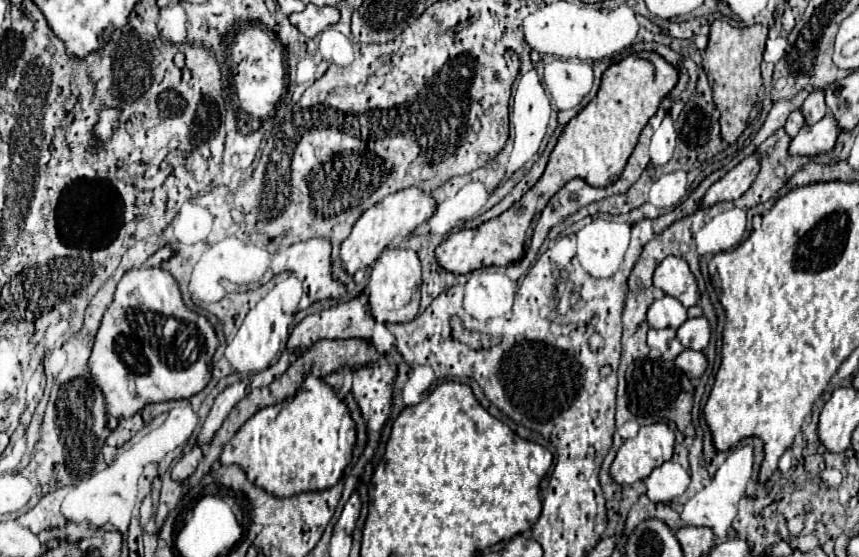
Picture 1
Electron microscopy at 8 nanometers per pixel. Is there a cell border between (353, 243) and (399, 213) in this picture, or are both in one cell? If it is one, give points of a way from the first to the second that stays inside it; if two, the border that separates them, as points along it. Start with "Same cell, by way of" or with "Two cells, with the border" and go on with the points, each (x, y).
Same cell, by way of (377, 231)

